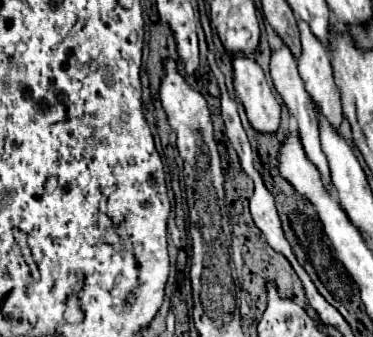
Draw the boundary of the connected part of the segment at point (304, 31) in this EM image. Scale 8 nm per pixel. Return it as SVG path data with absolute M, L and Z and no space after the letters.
M298 20L302 52L298 56L298 70L306 84L308 94L312 96L314 104L326 114L328 122L338 130L342 122L342 106L340 94L334 86L334 76L330 70L330 56L326 46L312 34L304 20Z

